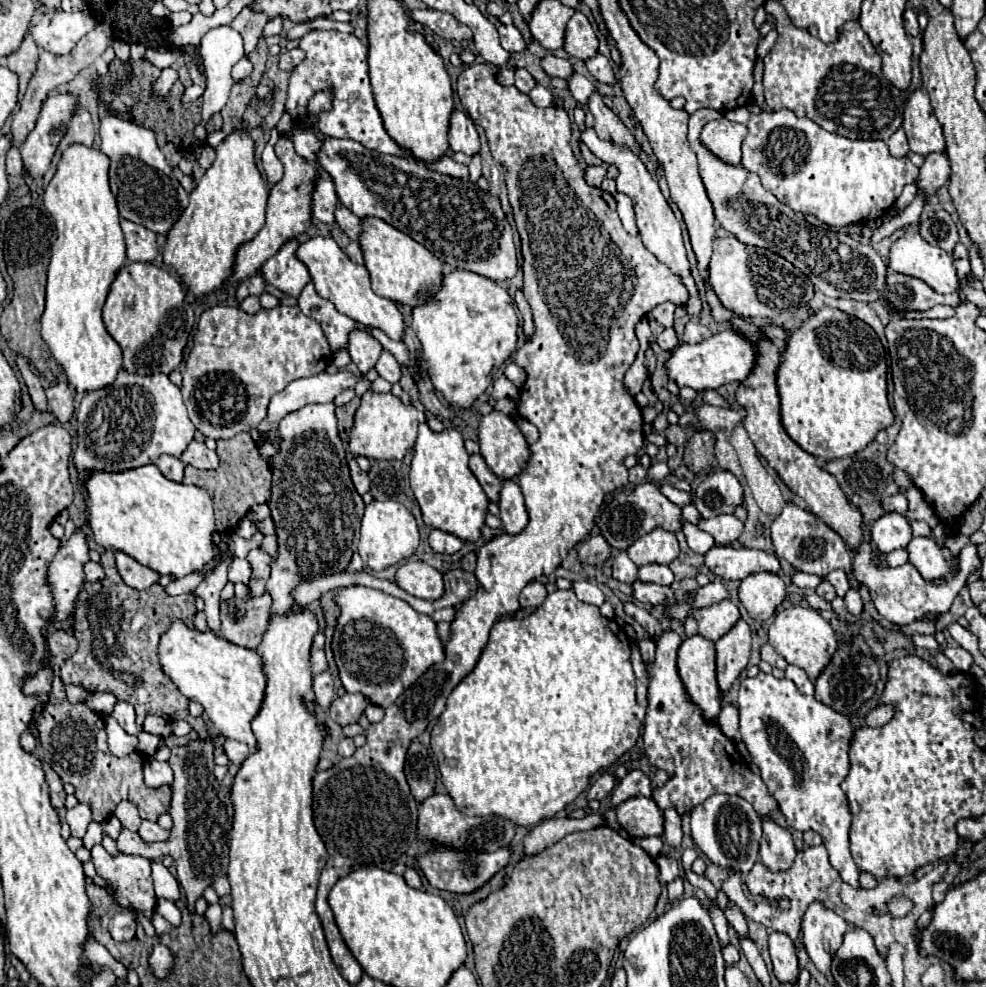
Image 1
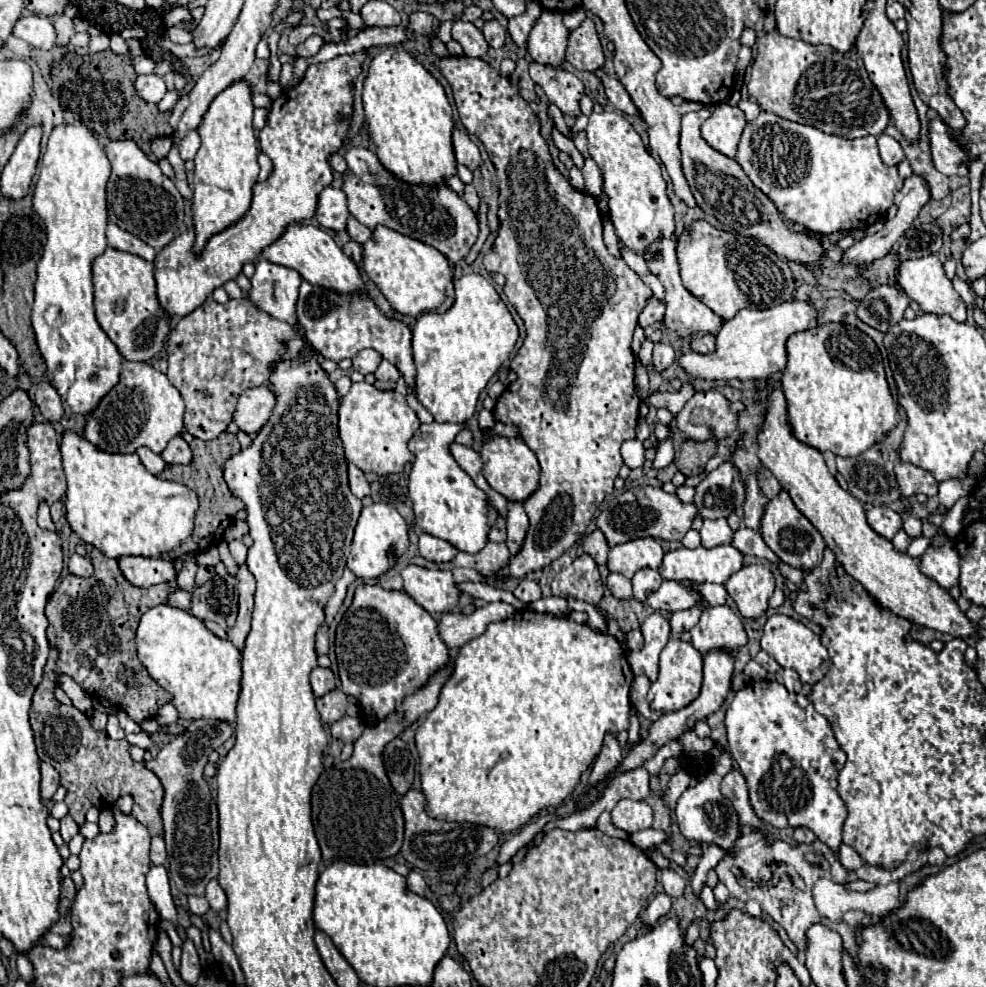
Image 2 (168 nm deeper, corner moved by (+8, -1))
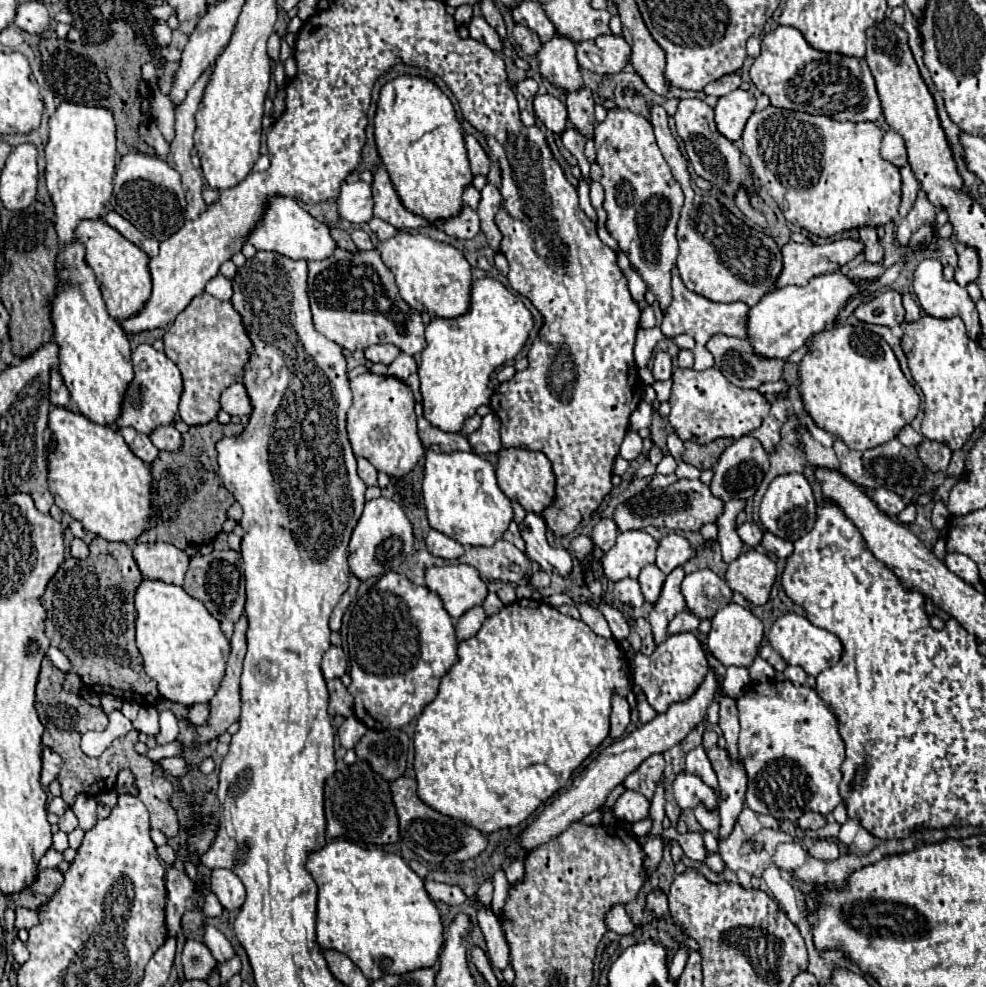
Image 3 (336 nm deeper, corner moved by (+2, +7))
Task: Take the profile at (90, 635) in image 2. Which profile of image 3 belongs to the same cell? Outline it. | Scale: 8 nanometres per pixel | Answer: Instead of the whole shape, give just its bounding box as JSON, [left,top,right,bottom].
[42,538,160,706]

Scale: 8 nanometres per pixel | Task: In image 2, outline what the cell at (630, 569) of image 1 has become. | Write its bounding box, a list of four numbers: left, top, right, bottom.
[606,574,632,600]

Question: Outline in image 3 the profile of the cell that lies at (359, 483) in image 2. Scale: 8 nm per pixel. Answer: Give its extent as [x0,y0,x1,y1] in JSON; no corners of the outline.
[358,458,378,486]

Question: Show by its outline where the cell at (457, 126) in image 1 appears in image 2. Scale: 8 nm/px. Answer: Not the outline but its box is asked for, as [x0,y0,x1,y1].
[452,130,480,170]

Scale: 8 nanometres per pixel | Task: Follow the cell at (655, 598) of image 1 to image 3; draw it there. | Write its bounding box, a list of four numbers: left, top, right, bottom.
[680,570,732,618]

